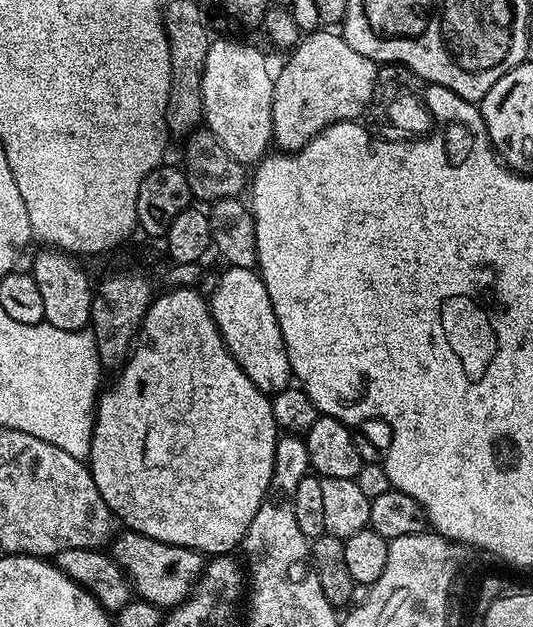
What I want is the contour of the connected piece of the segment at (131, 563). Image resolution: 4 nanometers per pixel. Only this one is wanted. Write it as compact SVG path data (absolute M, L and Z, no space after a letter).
M131 530L121 531L111 541L110 555L127 574L133 593L141 600L158 605L162 610L171 610L188 599L206 563L201 553L190 548L158 542Z

